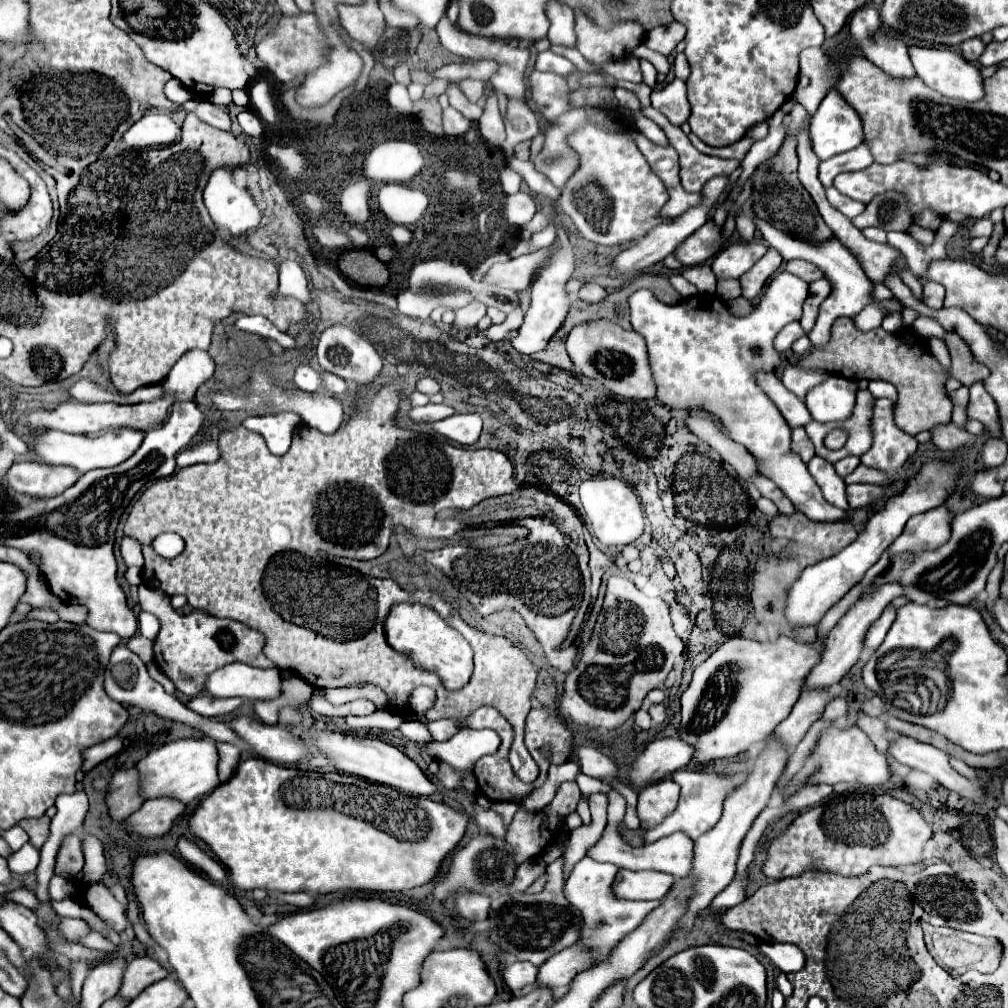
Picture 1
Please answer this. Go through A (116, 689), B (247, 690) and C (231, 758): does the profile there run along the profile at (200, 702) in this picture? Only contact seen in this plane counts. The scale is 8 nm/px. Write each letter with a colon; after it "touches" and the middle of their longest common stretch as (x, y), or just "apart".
A: touches (202, 715)
B: touches (224, 697)
C: apart

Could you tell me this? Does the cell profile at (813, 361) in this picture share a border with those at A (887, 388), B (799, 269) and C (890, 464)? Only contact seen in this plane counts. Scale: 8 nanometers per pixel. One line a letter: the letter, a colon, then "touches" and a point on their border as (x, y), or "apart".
A: touches (892, 384)
B: apart
C: touches (899, 427)

